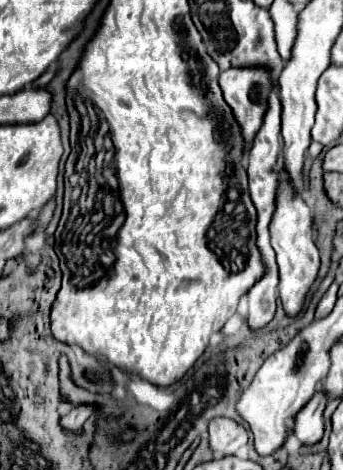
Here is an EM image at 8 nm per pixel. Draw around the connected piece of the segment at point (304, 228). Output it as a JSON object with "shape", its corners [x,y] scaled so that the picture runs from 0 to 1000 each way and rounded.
{"shape":[[[813,330],[819,351],[819,381],[813,381],[813,415],[802,428],[802,457],[784,474],[784,500],[790,500],[790,526],[808,538],[808,564],[813,564],[813,632],[825,645],[825,657],[843,670],[866,670],[883,653],[889,628],[901,623],[901,611],[913,606],[924,577],[930,577],[930,534],[907,504],[907,445],[883,428],[878,415],[860,415],[848,406],[848,385],[837,381],[837,368],[825,360],[825,334]]]}

